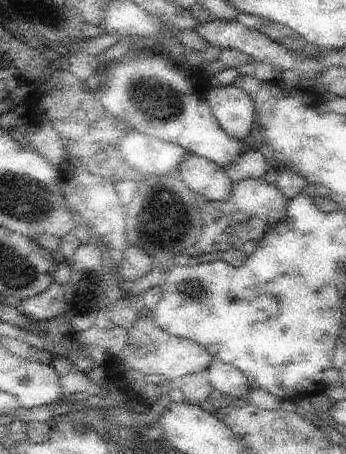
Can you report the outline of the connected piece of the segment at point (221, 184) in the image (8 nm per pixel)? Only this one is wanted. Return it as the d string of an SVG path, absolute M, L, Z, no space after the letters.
M188 153L179 166L180 178L190 190L206 196L208 201L225 200L230 196L233 182L226 171L215 162L196 153Z

